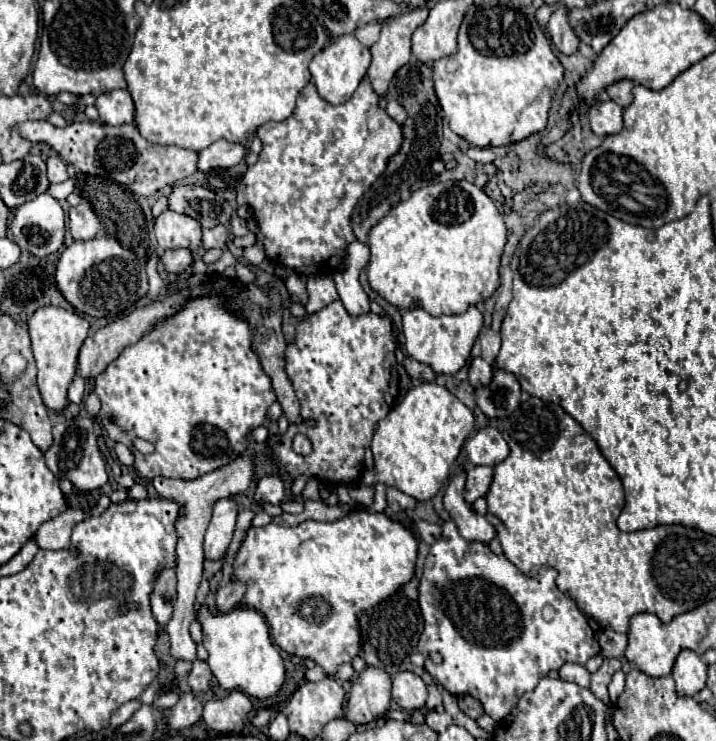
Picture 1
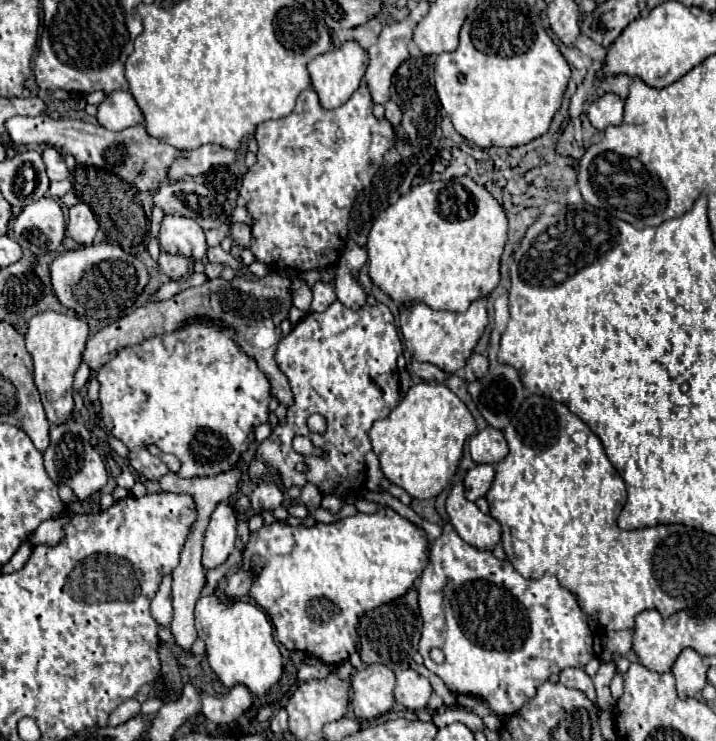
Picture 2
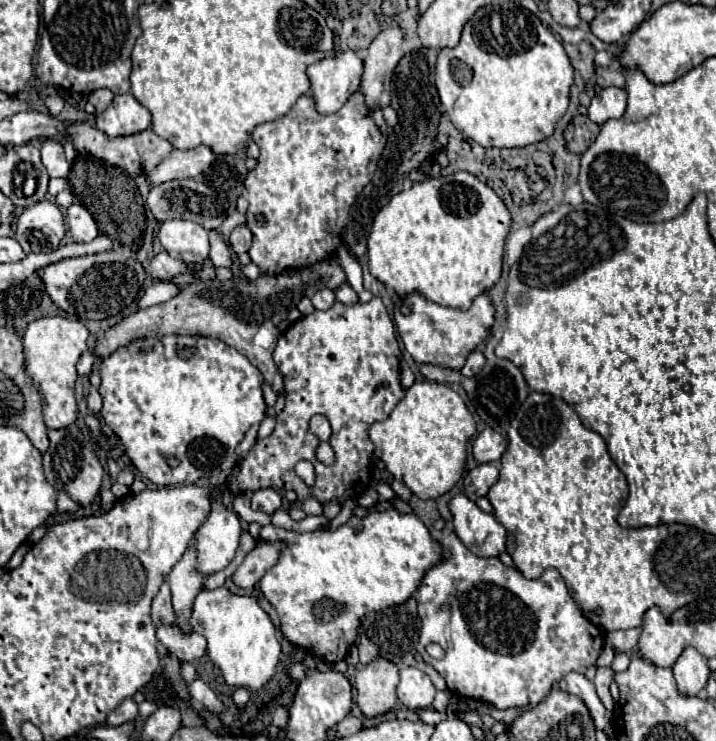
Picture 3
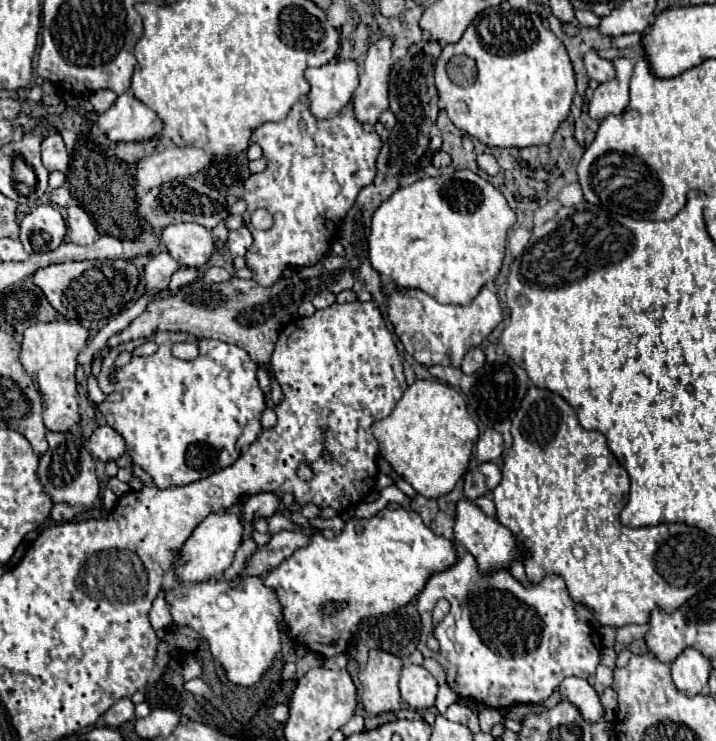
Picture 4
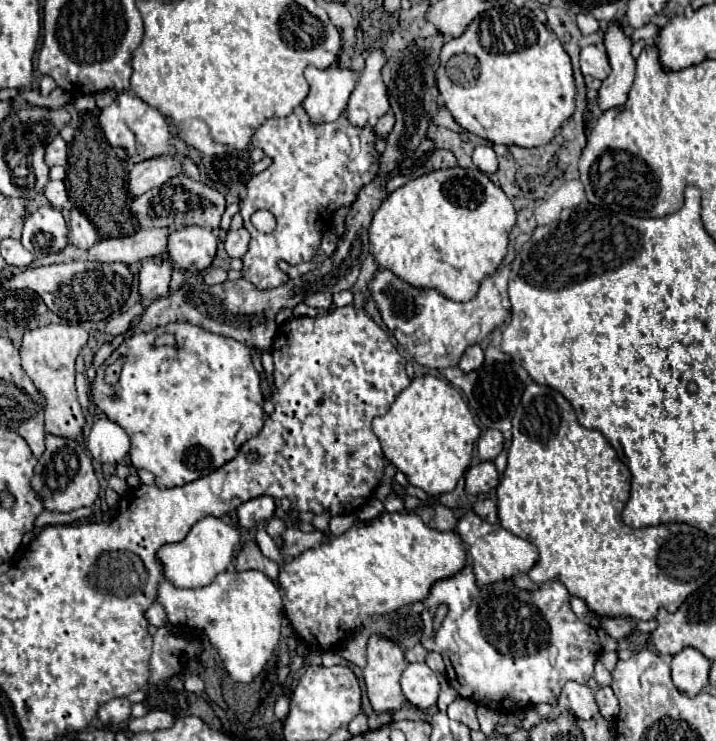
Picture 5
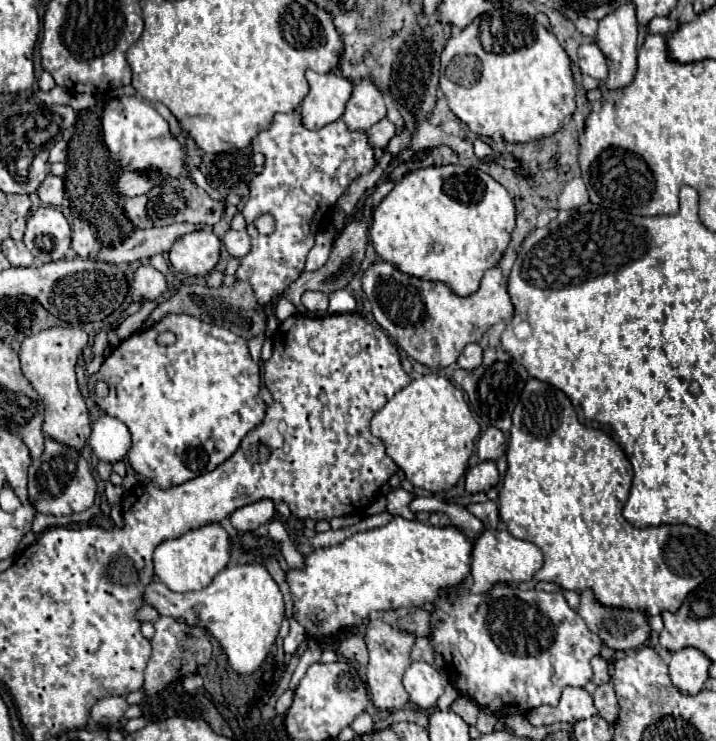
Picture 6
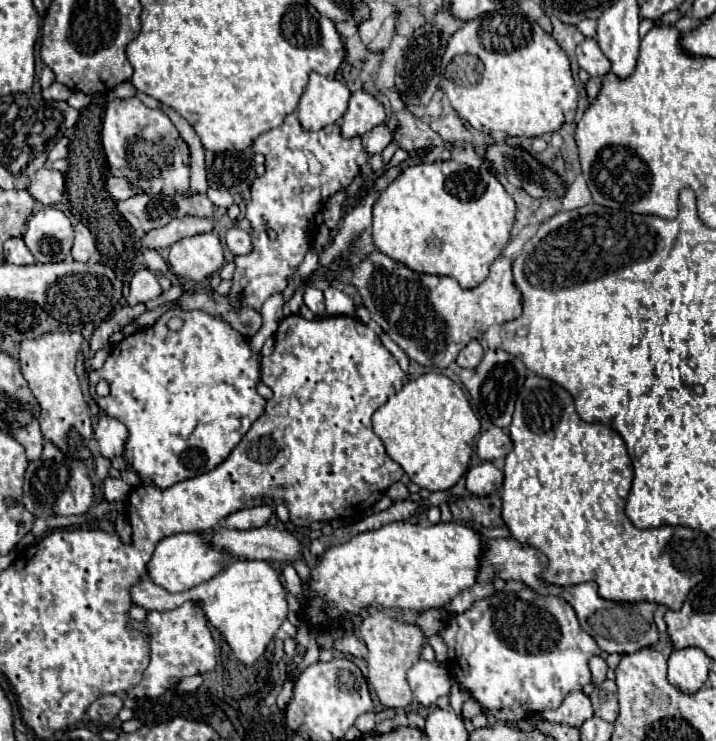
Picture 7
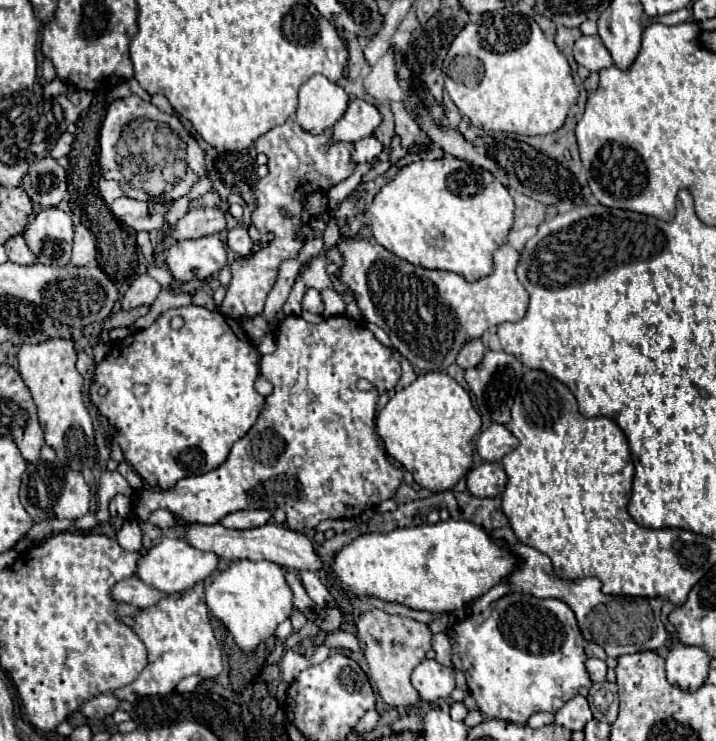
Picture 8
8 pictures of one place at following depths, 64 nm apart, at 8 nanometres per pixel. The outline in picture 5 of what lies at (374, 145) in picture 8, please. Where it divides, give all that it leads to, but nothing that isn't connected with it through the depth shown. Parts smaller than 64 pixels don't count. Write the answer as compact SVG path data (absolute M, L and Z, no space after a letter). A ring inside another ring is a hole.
M388 112L388 114L384 114L380 120L378 120L378 124L374 126L374 132L376 132L376 136L378 138L388 138L388 134L392 132L392 128L394 128L394 116Z

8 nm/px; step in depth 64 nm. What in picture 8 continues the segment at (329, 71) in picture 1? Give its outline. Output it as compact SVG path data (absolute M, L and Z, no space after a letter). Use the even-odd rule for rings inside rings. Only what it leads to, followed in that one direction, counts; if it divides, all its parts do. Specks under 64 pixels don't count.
M322 74L312 76L300 88L300 106L296 122L310 134L320 134L332 128L346 112L348 96L344 88L332 84Z

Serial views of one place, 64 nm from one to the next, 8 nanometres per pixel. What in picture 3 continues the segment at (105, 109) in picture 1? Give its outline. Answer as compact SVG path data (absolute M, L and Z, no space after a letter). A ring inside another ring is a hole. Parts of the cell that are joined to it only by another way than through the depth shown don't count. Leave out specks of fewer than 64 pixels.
M130 92L118 94L102 114L96 114L96 128L112 138L132 136L136 132L150 130L152 116Z

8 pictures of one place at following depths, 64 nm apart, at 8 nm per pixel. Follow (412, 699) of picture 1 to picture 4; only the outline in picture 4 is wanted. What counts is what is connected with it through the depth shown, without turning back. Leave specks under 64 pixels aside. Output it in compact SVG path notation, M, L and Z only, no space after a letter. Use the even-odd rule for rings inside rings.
M418 664L404 666L400 676L400 694L410 708L418 712L428 710L430 706L434 706L436 692L438 692L438 684L424 666Z

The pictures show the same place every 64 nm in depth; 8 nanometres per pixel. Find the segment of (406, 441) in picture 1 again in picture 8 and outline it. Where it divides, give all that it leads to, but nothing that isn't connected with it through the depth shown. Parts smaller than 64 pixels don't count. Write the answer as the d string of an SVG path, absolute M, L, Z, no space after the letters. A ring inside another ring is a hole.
M444 372L420 374L410 386L398 390L380 412L376 424L388 454L402 462L422 488L432 492L450 490L472 466L480 414L472 406L470 394Z

